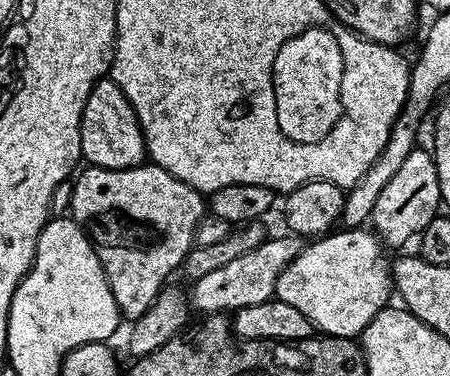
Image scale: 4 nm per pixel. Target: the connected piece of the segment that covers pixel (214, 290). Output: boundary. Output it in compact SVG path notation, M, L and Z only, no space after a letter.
M297 235L285 236L271 236L262 241L260 247L248 251L248 255L240 255L240 259L232 259L232 263L216 267L216 271L208 271L208 275L193 282L188 293L191 306L197 312L199 309L202 315L226 315L271 300L275 296L284 267L288 267L288 263L292 263L292 259L296 259L296 255L300 255L304 248L303 238Z

